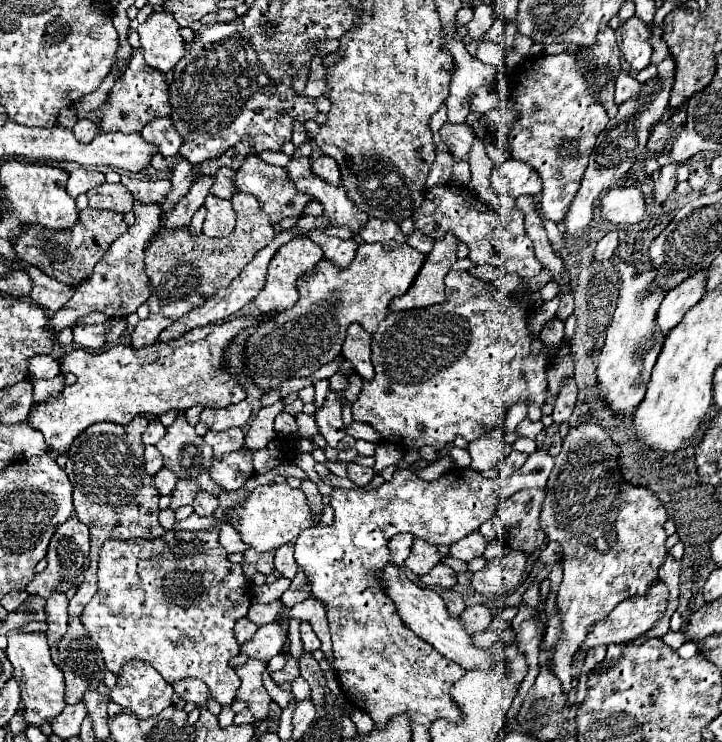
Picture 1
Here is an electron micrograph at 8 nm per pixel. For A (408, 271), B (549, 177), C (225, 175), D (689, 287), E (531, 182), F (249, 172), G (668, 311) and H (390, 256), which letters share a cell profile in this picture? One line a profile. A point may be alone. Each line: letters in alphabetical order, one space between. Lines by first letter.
A H
B
C
D G
E
F

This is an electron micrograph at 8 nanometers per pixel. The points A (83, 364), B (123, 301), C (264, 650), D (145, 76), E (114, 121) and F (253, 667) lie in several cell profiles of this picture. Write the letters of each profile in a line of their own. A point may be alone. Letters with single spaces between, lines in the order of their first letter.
A
B
C
D E
F

